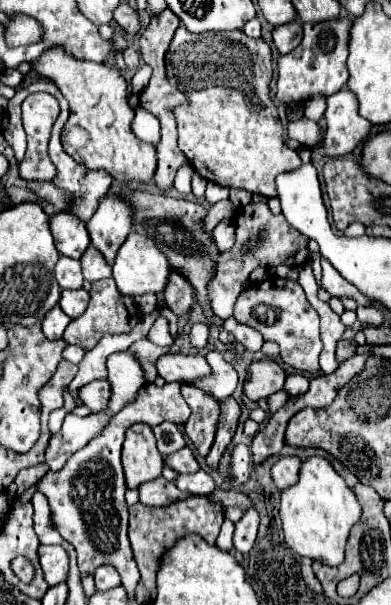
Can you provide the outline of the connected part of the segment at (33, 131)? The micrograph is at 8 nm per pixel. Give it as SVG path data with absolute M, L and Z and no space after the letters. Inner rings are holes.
M47 92L29 95L21 103L23 127L27 133L27 153L19 165L27 181L51 181L55 165L49 159L48 142L52 126L60 113L57 99Z

